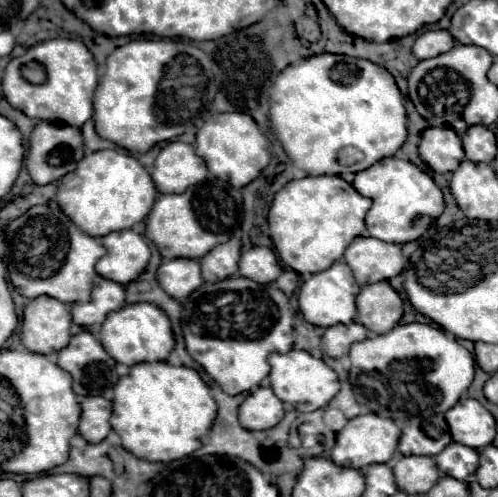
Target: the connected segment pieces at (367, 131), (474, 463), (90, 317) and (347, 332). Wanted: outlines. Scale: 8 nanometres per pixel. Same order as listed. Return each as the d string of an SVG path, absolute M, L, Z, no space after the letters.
M321 53L301 61L299 65L289 65L279 73L271 91L271 101L271 129L289 159L307 175L339 175L343 171L351 171L351 167L337 161L339 149L347 145L363 151L365 167L369 167L375 161L395 155L407 139L407 113L391 73L365 59Z
M455 441L451 445L447 445L447 449L443 449L443 453L435 455L433 459L439 465L439 471L443 475L455 477L459 481L465 481L479 467L477 451L467 445L459 445Z
M97 279L91 291L91 299L87 303L73 303L71 307L73 323L81 327L103 323L109 313L121 309L123 305L125 305L125 287L115 285L115 281Z
M359 323L333 325L333 327L325 329L321 349L323 349L325 355L339 359L339 357L349 353L353 343L365 341L365 339L367 339L367 329L363 325L359 325Z

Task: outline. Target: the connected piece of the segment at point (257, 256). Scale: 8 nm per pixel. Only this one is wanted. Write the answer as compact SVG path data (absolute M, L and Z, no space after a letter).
M251 247L239 259L239 275L259 283L271 283L281 275L281 267L269 247Z

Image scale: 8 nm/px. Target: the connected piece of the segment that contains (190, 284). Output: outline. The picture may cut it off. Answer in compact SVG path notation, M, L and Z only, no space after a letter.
M171 259L163 261L157 269L157 281L167 295L177 301L185 301L201 283L203 277L199 273L199 261L191 259Z

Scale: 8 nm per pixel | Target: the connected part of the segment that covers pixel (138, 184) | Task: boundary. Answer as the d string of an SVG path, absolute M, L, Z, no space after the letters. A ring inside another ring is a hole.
M115 149L87 153L83 161L79 161L75 173L67 173L67 177L61 179L57 191L57 201L63 213L91 237L131 229L133 223L139 223L149 215L155 197L157 189L145 167L129 153Z

